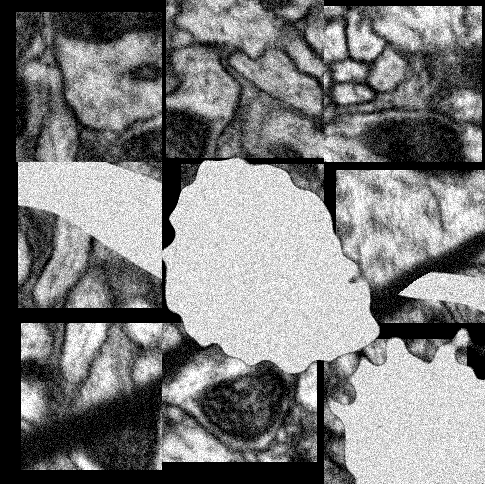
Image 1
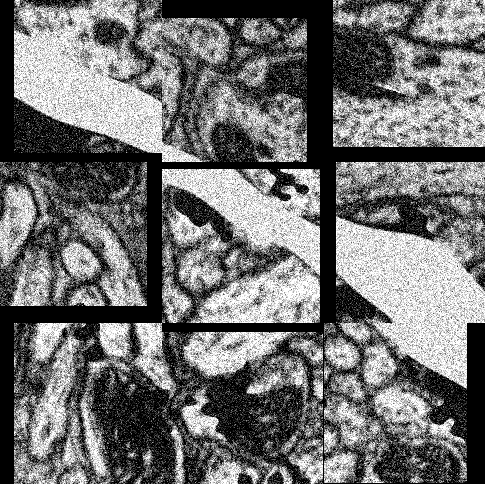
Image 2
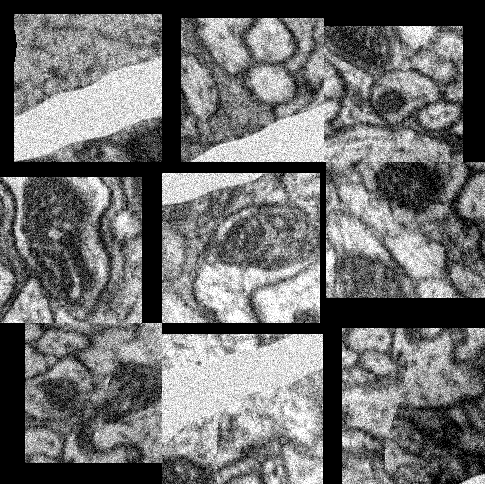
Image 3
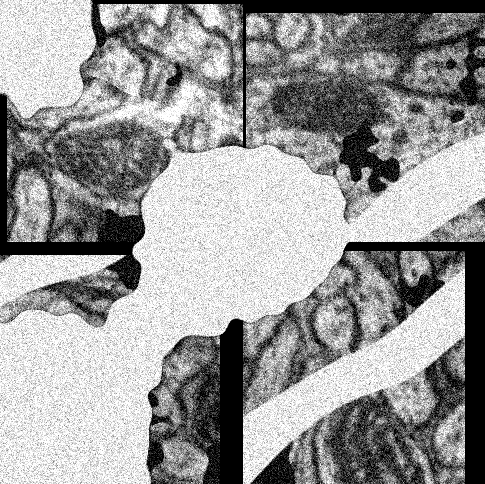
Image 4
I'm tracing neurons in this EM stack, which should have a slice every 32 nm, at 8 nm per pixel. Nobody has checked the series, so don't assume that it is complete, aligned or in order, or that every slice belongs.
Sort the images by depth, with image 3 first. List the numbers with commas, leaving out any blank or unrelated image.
3, 1, 4, 2

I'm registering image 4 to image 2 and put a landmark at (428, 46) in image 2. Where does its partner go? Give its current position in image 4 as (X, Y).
(411, 95)

